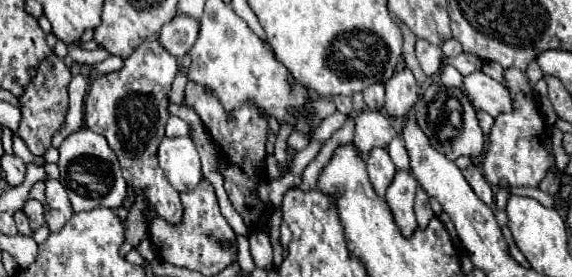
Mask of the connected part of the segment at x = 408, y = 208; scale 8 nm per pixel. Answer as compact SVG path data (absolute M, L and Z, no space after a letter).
M397 173L385 195L385 201L393 213L393 221L403 237L411 237L417 229L417 221L413 213L415 191L417 191L415 177L411 173Z

